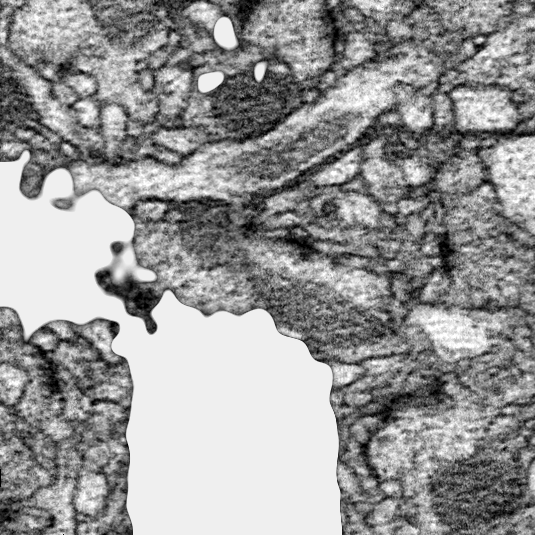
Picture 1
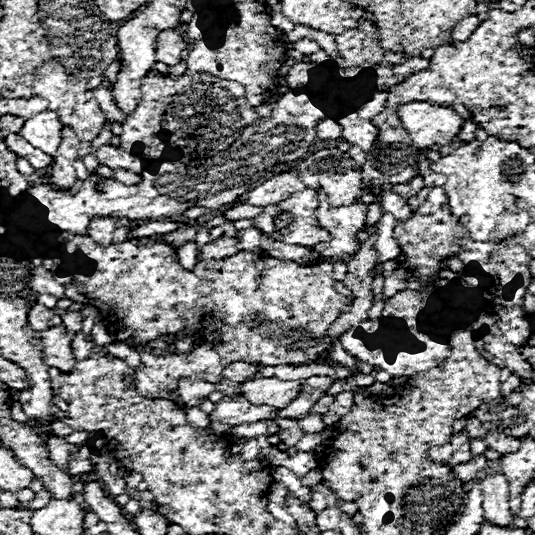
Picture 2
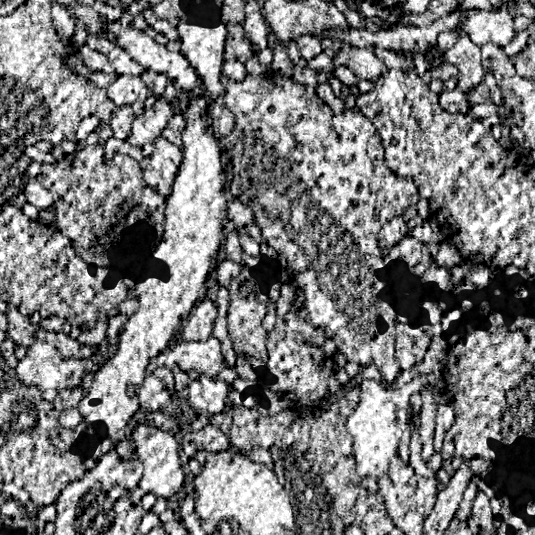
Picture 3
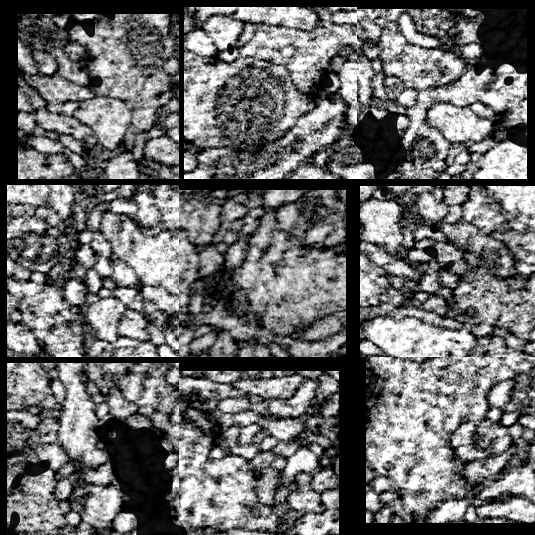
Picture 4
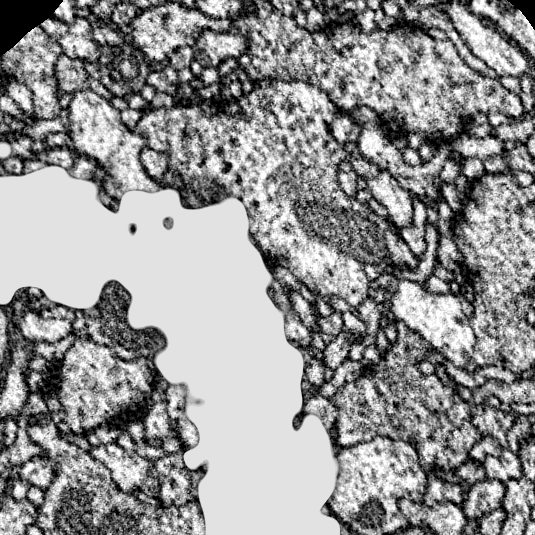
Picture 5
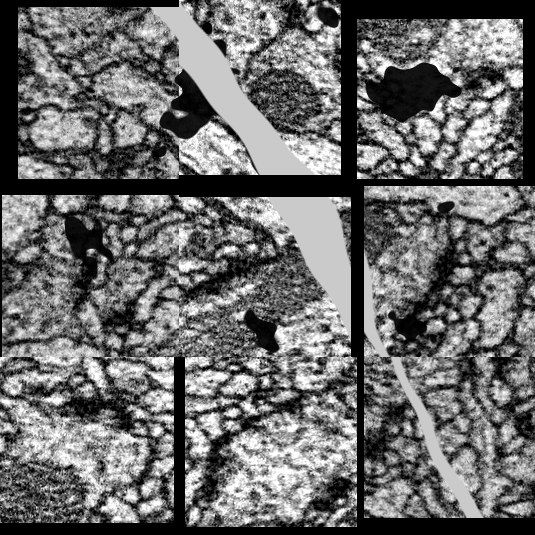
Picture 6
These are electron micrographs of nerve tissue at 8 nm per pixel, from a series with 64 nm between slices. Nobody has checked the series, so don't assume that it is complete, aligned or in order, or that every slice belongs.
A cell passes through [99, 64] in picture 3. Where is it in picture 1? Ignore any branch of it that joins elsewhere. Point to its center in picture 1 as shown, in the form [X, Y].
[83, 85]

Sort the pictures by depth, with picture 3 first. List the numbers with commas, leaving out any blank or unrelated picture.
3, 6, 1, 5, 2, 4

